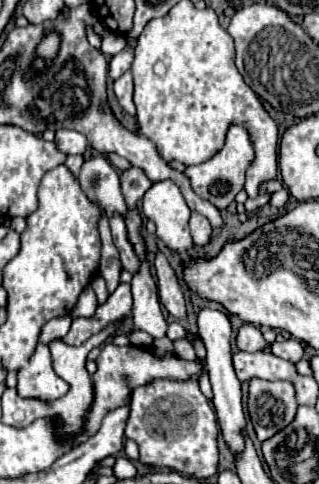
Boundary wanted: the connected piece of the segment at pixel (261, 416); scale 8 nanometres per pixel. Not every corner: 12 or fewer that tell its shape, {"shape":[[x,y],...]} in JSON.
{"shape":[[250,379],[248,411],[260,441],[292,423],[288,381]]}

